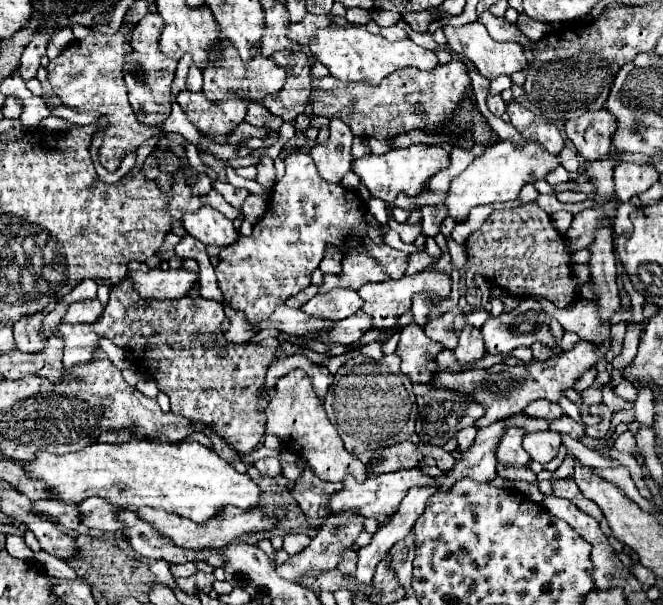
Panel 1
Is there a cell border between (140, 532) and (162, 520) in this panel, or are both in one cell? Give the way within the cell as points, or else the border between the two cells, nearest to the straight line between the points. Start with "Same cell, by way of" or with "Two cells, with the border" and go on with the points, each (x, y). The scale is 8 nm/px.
Two cells, with the border (136, 512), (140, 519), (152, 523), (165, 538), (171, 539), (178, 547), (183, 547), (183, 550), (220, 550)

